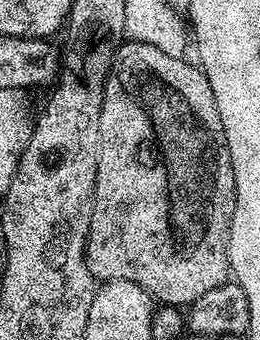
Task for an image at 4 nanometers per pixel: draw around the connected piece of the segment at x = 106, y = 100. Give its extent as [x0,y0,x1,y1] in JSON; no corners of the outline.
[84,41,236,308]

